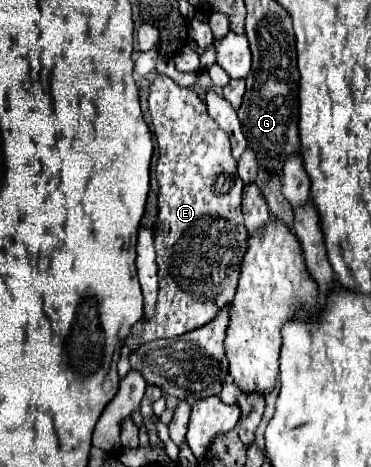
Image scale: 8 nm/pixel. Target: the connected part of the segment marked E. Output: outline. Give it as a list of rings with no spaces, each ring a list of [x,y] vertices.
[[[157,75],[151,83],[149,111],[153,135],[159,143],[159,161],[155,167],[159,183],[159,223],[155,227],[159,295],[153,317],[141,319],[125,339],[125,347],[131,353],[149,341],[177,337],[209,323],[227,301],[233,301],[249,237],[241,213],[243,181],[237,179],[237,161],[231,155],[227,133],[209,117],[205,101],[193,89],[179,87],[169,77]]]

